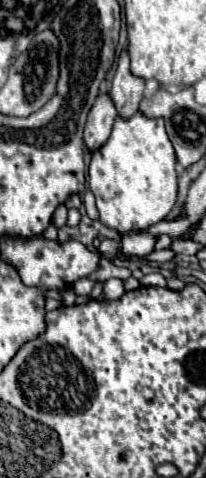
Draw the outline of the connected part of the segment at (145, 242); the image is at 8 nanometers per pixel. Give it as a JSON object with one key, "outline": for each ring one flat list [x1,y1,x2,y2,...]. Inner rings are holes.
{"outline":[[126,234,120,246,122,256,144,256,154,250,156,236,154,234]]}

